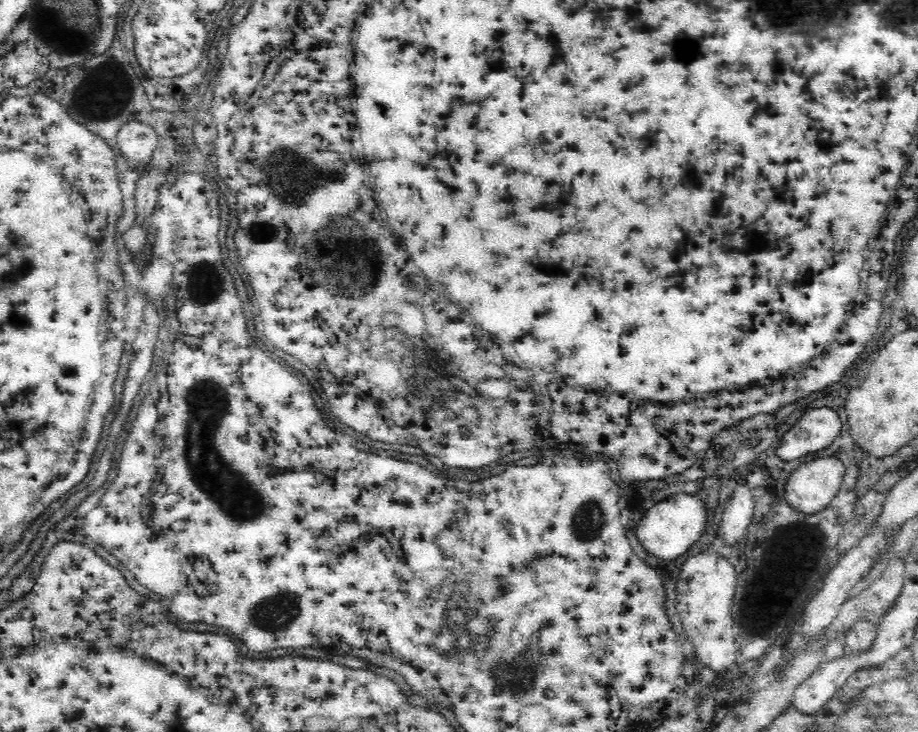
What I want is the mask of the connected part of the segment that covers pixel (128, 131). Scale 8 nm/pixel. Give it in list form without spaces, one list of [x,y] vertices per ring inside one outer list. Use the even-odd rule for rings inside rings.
[[[128,120],[117,136],[116,146],[125,154],[126,158],[149,164],[152,150],[156,148],[158,136],[152,126],[142,124],[138,120]]]

